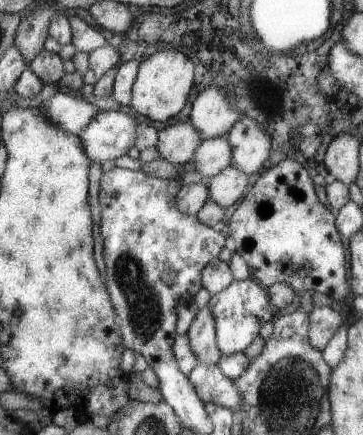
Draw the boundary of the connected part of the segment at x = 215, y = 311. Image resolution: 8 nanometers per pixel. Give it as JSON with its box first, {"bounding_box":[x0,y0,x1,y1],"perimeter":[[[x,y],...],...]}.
{"bounding_box":[208,278,277,357],"perimeter":[[[251,278],[244,281],[233,281],[221,292],[212,294],[208,302],[216,326],[216,343],[221,357],[233,353],[244,353],[253,339],[259,335],[259,329],[268,320],[273,321],[277,310],[270,304],[269,295],[260,283]]]}

